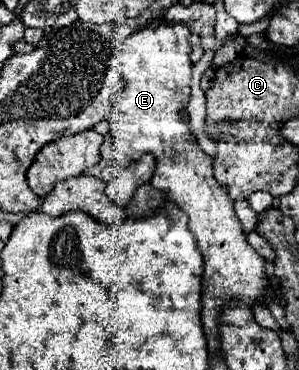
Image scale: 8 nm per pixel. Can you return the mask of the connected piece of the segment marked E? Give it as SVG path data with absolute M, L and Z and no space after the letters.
M164 18L158 20L158 26L142 28L130 34L120 50L116 52L116 62L120 74L126 80L126 88L112 96L110 104L110 134L114 148L126 152L132 160L138 160L142 154L150 152L156 158L156 172L152 176L152 186L158 190L168 192L168 200L174 200L176 206L190 218L190 232L196 238L198 250L204 256L204 274L202 274L202 324L208 338L208 352L218 352L218 310L230 298L238 298L246 304L264 302L262 290L268 284L264 274L264 258L252 250L246 242L246 234L238 216L234 214L234 206L228 194L222 190L218 180L214 178L212 158L204 154L204 150L194 144L194 138L188 132L188 126L180 120L180 112L186 108L190 98L190 76L192 76L192 62L190 62L190 28L184 22L168 24Z

